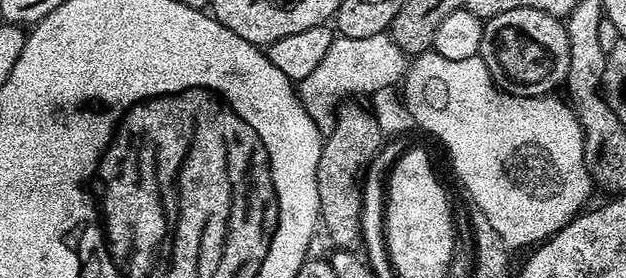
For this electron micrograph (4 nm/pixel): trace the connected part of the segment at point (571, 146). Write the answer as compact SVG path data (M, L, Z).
M434 52L418 54L411 59L410 65L402 79L402 95L405 105L408 106L410 115L413 117L415 125L422 128L428 134L433 134L442 145L448 149L448 158L452 161L452 170L460 177L460 182L464 185L466 193L472 197L472 206L482 208L482 213L486 215L486 220L490 220L490 225L502 236L502 240L509 248L516 246L528 246L535 248L540 243L553 238L566 224L570 224L576 215L585 209L588 200L588 193L594 190L594 183L588 177L588 166L584 162L584 133L576 119L576 113L572 111L571 105L560 96L541 96L539 98L523 98L517 94L508 94L496 85L496 81L490 76L479 56L470 60L446 60L446 56L438 56Z

